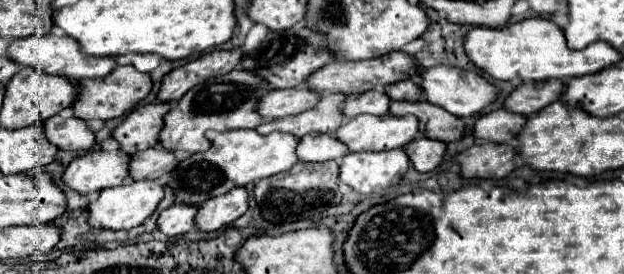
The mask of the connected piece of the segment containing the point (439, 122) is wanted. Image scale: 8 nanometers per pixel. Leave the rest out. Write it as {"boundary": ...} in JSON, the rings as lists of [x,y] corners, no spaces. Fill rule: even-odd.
{"boundary":[[[391,101],[389,113],[397,117],[407,113],[417,115],[421,123],[421,133],[429,135],[429,139],[437,139],[443,143],[459,141],[467,129],[467,125],[459,117],[449,115],[443,107],[437,107],[427,101]]]}

